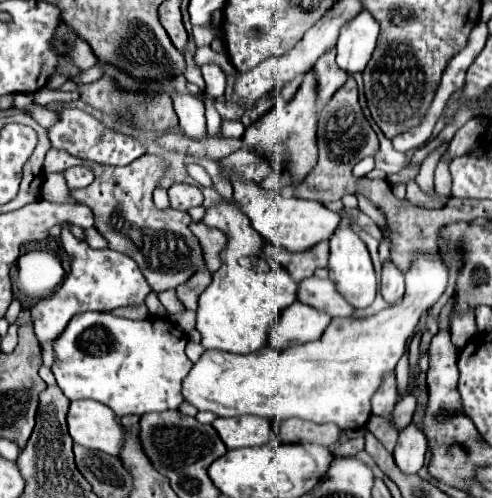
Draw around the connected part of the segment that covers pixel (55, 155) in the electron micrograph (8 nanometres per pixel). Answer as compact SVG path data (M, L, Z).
M50 148L48 154L46 154L46 160L44 160L44 172L46 172L46 168L70 168L70 166L76 166L76 164L82 164L82 160L72 158L72 154L68 154L64 150Z

